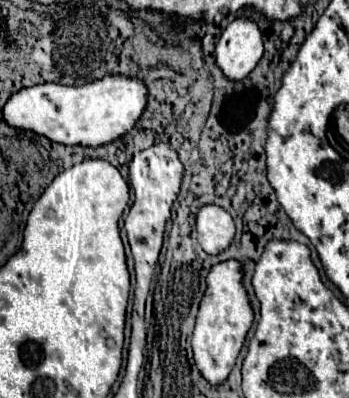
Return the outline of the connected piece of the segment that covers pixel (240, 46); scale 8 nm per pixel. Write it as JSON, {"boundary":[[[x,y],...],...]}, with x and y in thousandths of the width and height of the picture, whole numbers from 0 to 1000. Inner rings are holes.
{"boundary":[[[670,48],[619,108],[619,158],[665,204],[693,204],[739,163],[756,133],[751,78],[722,48]]]}

